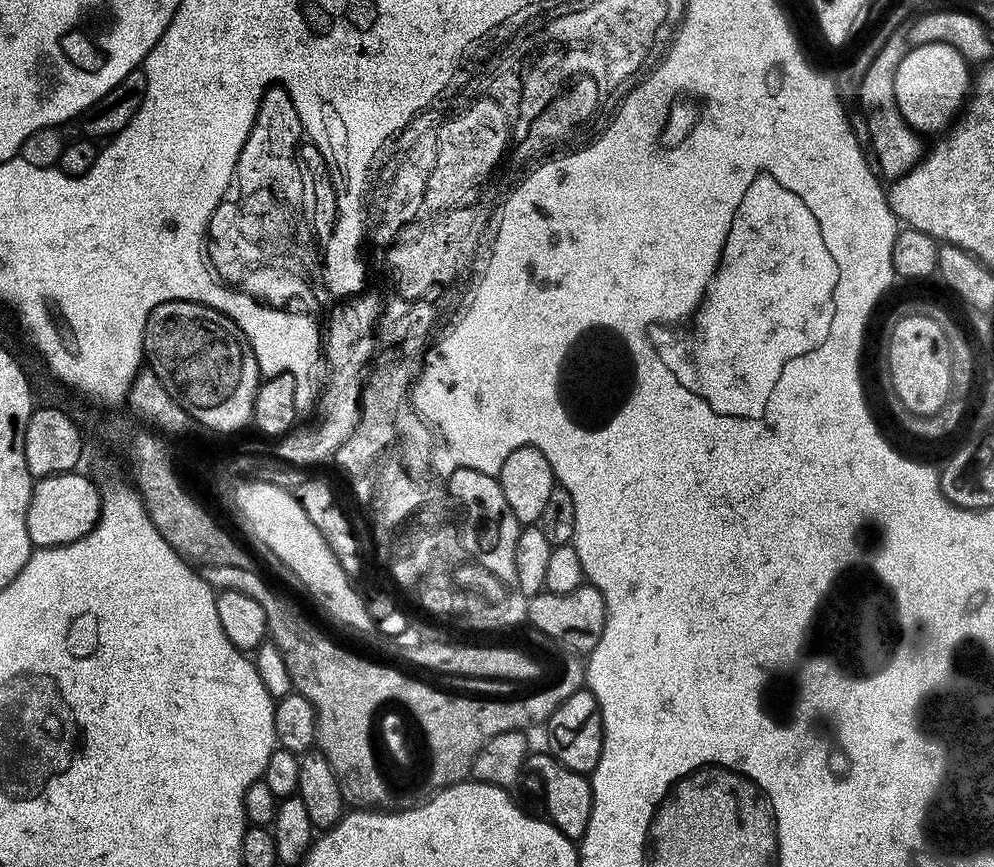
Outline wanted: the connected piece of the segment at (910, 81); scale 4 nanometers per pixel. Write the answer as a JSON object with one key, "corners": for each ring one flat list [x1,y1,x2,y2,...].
{"corners":[[920,42,913,52,899,57,894,78,898,110,911,128,921,134,936,132,952,120,968,92,969,61,945,44]]}

